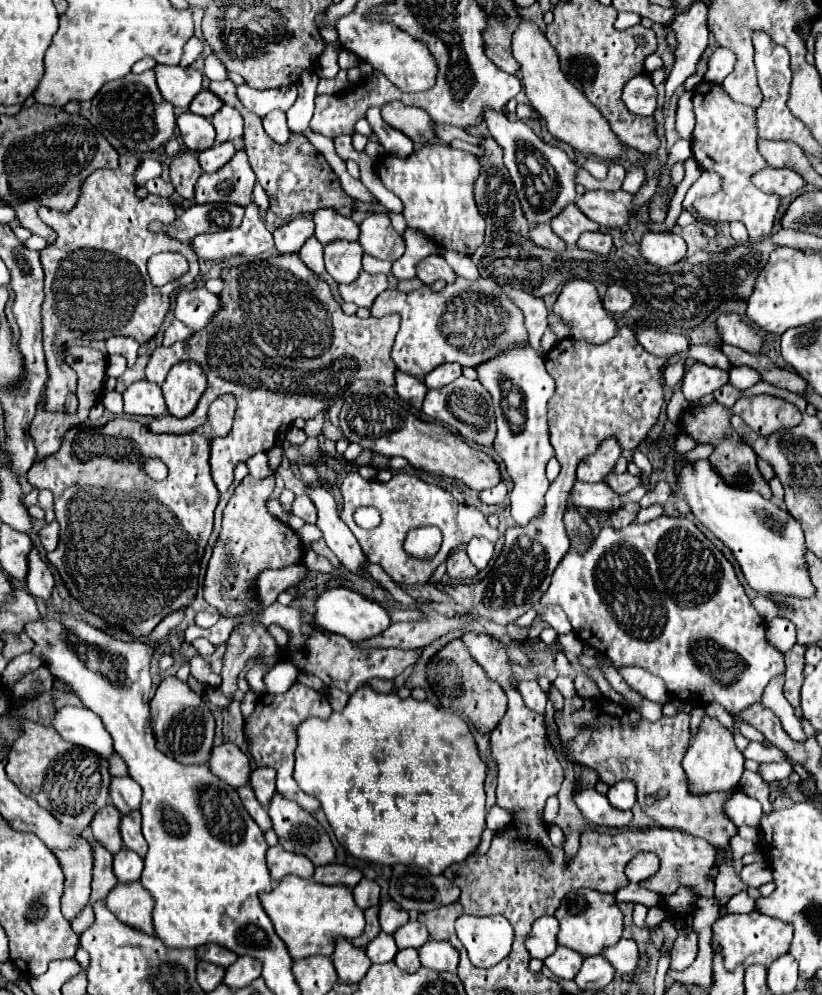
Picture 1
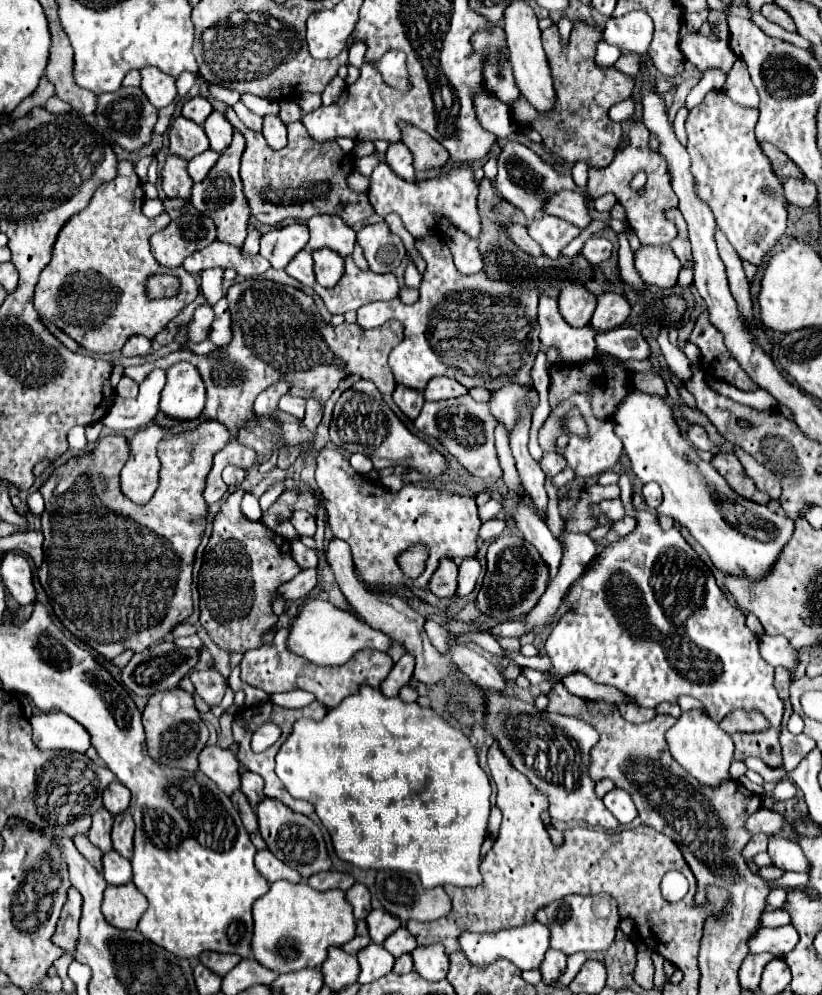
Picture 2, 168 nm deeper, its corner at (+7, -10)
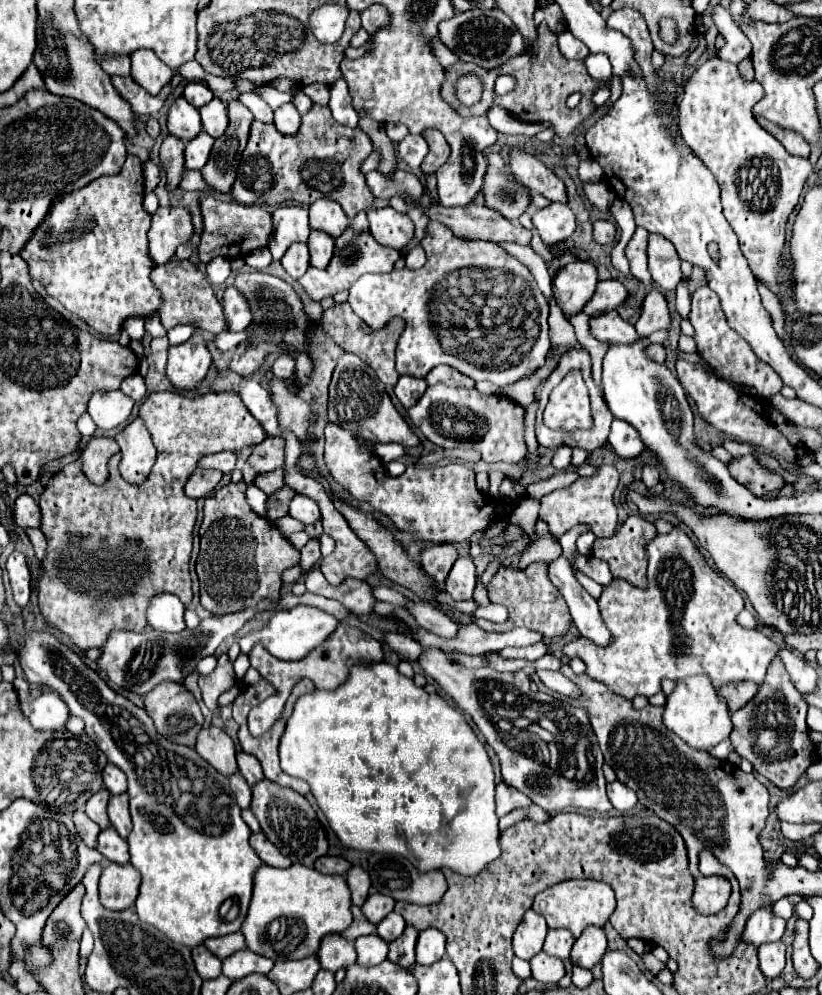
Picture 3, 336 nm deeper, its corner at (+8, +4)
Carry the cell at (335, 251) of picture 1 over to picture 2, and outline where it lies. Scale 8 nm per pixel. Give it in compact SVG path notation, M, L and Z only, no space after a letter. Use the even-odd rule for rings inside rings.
M332 249L312 251L312 257L316 281L322 287L334 287L340 281L340 275L344 275L344 257L336 255L336 251Z

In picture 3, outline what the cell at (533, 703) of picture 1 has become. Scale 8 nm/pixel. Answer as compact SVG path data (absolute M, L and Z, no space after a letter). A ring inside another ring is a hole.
M413 601L413 603L407 603L407 611L415 617L419 627L423 627L423 629L439 635L439 637L453 639L457 635L459 625L455 625L455 621L445 617L445 613L439 611L435 605Z

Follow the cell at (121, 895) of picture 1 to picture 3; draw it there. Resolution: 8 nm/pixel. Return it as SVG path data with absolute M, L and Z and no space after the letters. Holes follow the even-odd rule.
M107 863L99 879L101 903L111 911L127 909L135 903L141 885L141 873L131 865Z

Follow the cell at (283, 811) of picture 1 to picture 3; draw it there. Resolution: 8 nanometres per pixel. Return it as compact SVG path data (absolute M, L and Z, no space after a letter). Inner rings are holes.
M263 779L257 785L253 785L251 811L257 817L257 821L261 823L261 831L265 833L265 837L293 863L303 863L303 865L311 867L315 863L315 859L319 859L327 853L329 845L327 845L325 829L319 823L317 813L309 805L309 801L303 795L299 795L297 791L281 787L269 779Z

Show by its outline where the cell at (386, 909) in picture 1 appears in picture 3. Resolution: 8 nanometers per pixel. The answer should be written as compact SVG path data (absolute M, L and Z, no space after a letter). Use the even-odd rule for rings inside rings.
M375 893L375 895L369 895L367 901L363 903L361 911L363 915L371 921L371 923L379 923L383 917L387 917L395 907L395 899L393 897L387 897L387 895L381 895L381 893Z

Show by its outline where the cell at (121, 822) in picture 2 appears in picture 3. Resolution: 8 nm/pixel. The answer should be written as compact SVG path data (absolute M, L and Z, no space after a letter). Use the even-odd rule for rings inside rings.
M127 793L111 797L111 801L109 801L109 819L111 819L111 825L115 827L115 831L123 839L127 839L127 835L131 833L131 815Z

